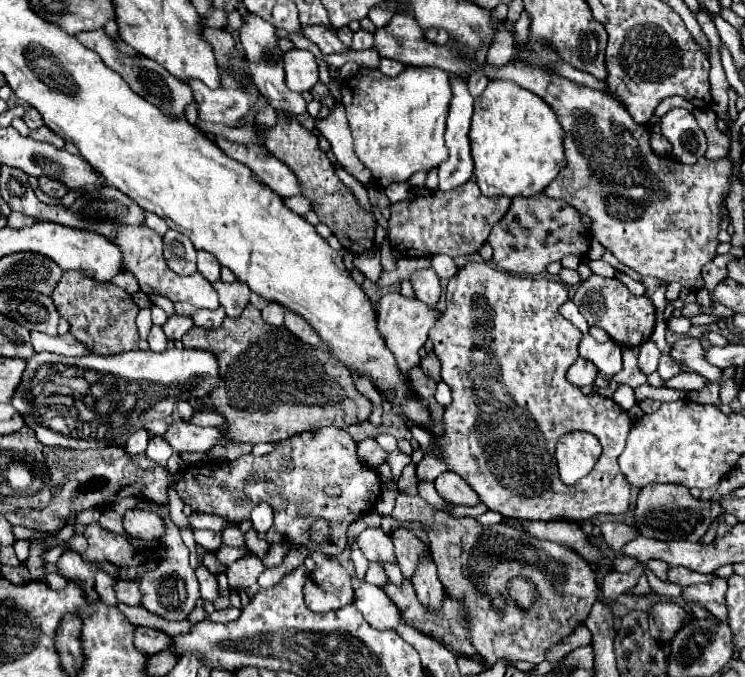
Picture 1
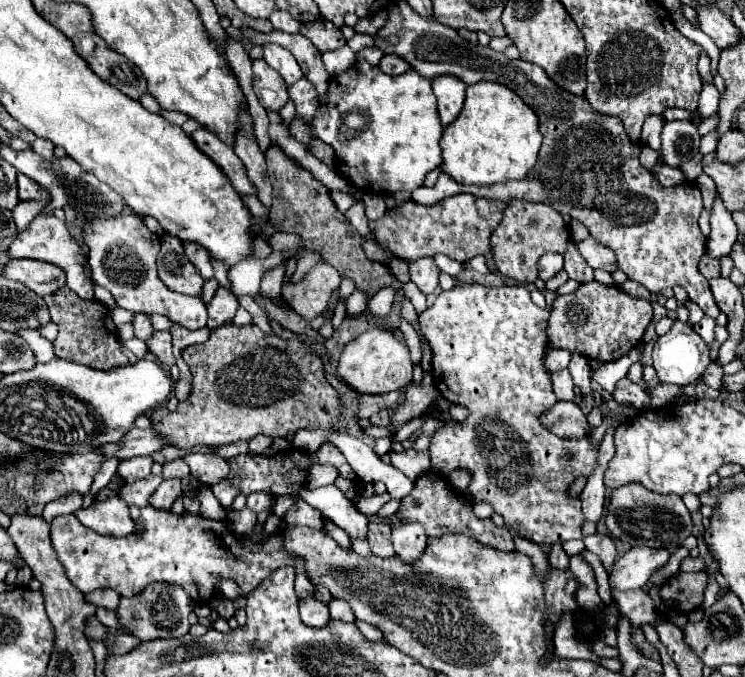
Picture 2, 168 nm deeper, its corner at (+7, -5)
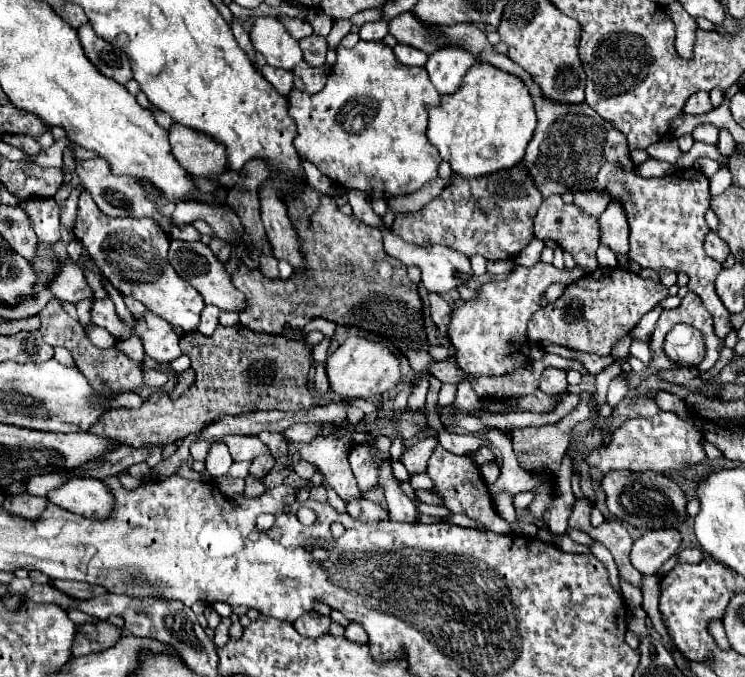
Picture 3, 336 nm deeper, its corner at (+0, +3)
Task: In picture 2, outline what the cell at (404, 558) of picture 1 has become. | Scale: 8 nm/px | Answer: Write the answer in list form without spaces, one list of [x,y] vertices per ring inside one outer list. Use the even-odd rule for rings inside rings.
[[[370,522],[370,538],[368,538],[368,544],[370,544],[370,550],[374,556],[380,556],[380,558],[392,558],[396,556],[394,548],[392,548],[392,528],[390,524],[384,524],[384,522]]]

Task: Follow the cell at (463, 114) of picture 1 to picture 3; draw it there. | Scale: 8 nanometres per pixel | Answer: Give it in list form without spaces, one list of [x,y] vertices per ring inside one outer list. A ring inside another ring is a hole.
[[[439,48],[429,54],[425,70],[439,94],[449,94],[459,88],[465,72],[475,64],[475,58],[465,48]]]

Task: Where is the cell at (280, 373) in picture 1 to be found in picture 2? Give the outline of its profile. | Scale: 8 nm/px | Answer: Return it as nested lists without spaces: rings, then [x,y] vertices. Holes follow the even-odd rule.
[[[226,324],[212,330],[210,338],[204,344],[194,344],[182,350],[184,362],[192,372],[192,392],[184,402],[178,404],[176,412],[166,412],[166,406],[160,406],[152,414],[152,424],[162,432],[172,446],[190,450],[194,446],[220,448],[232,442],[250,442],[254,436],[292,436],[298,430],[316,430],[316,428],[334,428],[340,420],[340,396],[328,384],[322,374],[322,360],[306,344],[298,340],[282,340],[280,336],[264,334],[258,326],[236,326]]]

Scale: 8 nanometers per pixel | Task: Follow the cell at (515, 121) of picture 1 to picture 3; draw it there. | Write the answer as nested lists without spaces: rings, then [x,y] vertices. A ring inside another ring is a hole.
[[[481,62],[473,64],[453,94],[441,96],[439,106],[427,110],[427,138],[439,148],[441,158],[451,164],[453,172],[467,178],[485,176],[521,162],[537,126],[533,98],[523,80]]]

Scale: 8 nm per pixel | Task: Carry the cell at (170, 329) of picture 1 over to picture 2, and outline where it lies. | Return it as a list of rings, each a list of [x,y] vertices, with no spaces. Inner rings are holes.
[[[154,332],[154,336],[148,342],[148,350],[154,352],[158,356],[158,360],[162,360],[162,364],[168,364],[168,366],[174,364],[170,332]]]

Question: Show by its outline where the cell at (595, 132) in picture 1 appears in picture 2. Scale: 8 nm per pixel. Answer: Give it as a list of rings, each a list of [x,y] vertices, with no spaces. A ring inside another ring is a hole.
[[[394,4],[390,8],[390,16],[388,16],[386,24],[374,36],[374,44],[384,54],[402,56],[402,60],[406,60],[416,72],[420,72],[424,78],[430,78],[430,80],[436,76],[456,76],[468,86],[476,84],[480,80],[504,84],[510,90],[514,90],[540,118],[540,132],[544,136],[544,142],[542,142],[538,168],[534,168],[534,172],[530,172],[530,180],[504,184],[504,188],[470,188],[470,186],[458,184],[446,172],[442,172],[438,182],[432,188],[420,186],[412,192],[412,198],[416,202],[436,204],[438,200],[444,200],[446,196],[460,194],[460,192],[472,192],[476,196],[494,198],[494,200],[502,200],[502,202],[506,202],[510,198],[528,200],[528,202],[544,202],[544,204],[552,206],[554,210],[558,210],[560,214],[566,214],[566,216],[582,222],[600,244],[612,248],[612,252],[616,254],[618,268],[630,280],[640,282],[652,294],[658,294],[664,288],[682,286],[688,292],[690,300],[696,302],[704,310],[704,314],[708,314],[712,318],[716,318],[720,314],[720,308],[716,306],[714,296],[710,296],[710,286],[708,286],[706,278],[702,278],[702,274],[698,272],[698,262],[706,254],[706,236],[700,232],[700,226],[698,226],[698,218],[702,214],[700,190],[696,188],[696,184],[690,184],[690,182],[680,184],[680,186],[672,186],[672,188],[662,186],[654,178],[654,174],[640,164],[638,154],[640,154],[642,146],[628,138],[628,134],[622,126],[622,120],[618,120],[618,116],[608,116],[608,114],[596,112],[590,106],[590,102],[586,100],[586,96],[576,96],[572,92],[562,90],[560,86],[556,86],[548,78],[548,74],[540,66],[524,62],[524,60],[510,60],[504,56],[504,52],[496,52],[488,46],[470,44],[468,40],[460,38],[460,34],[454,28],[438,24],[434,20],[424,20],[408,4]],[[392,34],[398,36],[398,40],[400,40],[396,46],[390,46],[386,42],[386,38]]]

